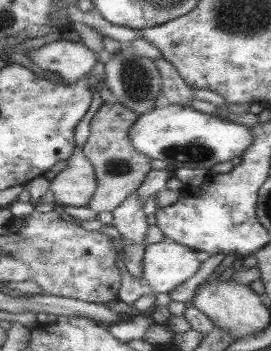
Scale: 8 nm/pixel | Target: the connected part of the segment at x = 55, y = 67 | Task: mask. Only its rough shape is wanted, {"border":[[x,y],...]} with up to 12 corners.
{"border":[[56,40],[24,53],[68,84],[96,61],[82,42]]}

